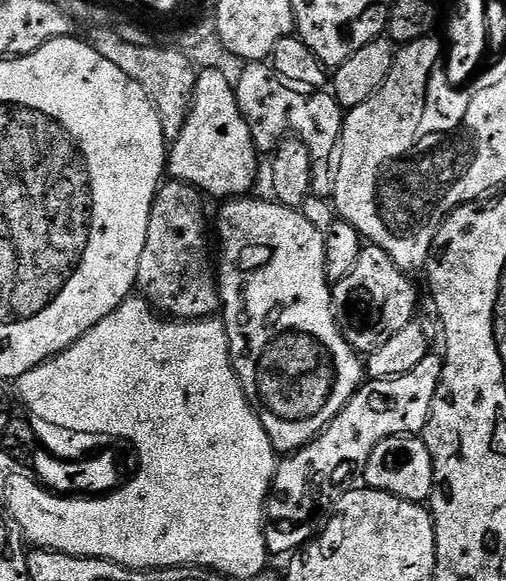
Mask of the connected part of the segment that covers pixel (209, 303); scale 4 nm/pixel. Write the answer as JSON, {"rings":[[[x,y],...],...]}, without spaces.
{"rings":[[[169,180],[158,189],[151,220],[147,228],[147,244],[143,248],[143,256],[139,260],[136,289],[140,291],[146,302],[154,311],[173,320],[196,320],[212,318],[222,309],[221,292],[215,262],[209,259],[209,234],[211,238],[211,222],[205,219],[205,202],[200,190],[184,180]]]}

